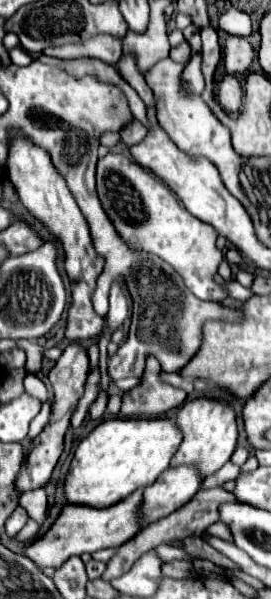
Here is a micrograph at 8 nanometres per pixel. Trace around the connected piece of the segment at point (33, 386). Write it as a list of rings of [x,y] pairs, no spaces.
[[[29,373],[29,375],[25,377],[25,391],[31,393],[33,397],[41,399],[41,401],[47,399],[47,389],[45,389],[43,381],[41,381],[37,375],[33,375],[33,373]]]

